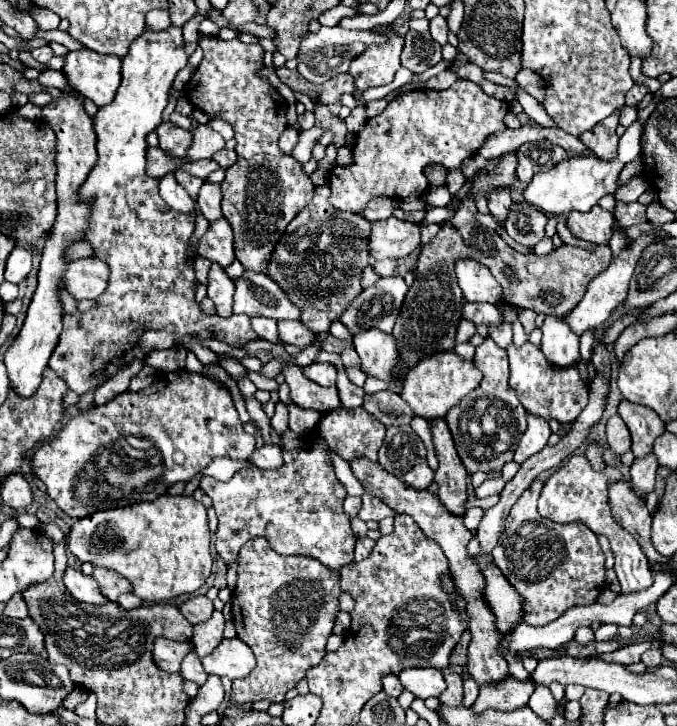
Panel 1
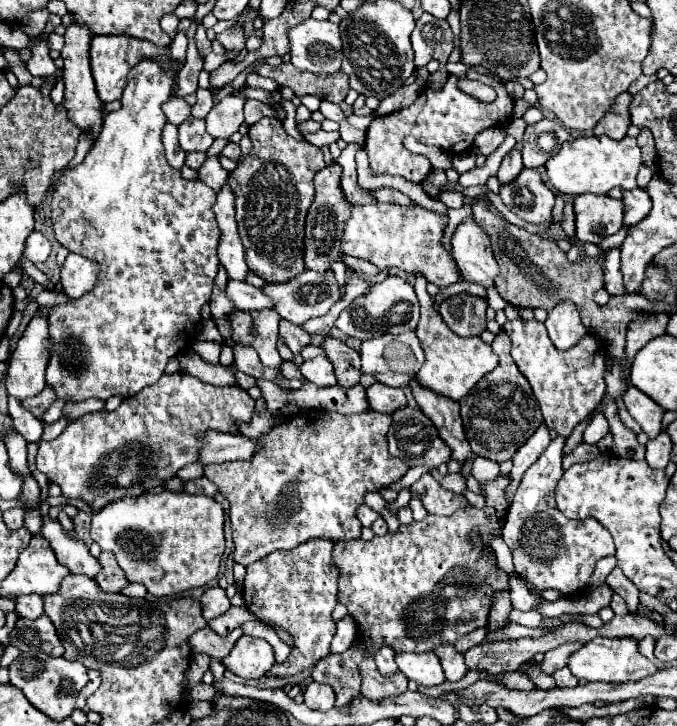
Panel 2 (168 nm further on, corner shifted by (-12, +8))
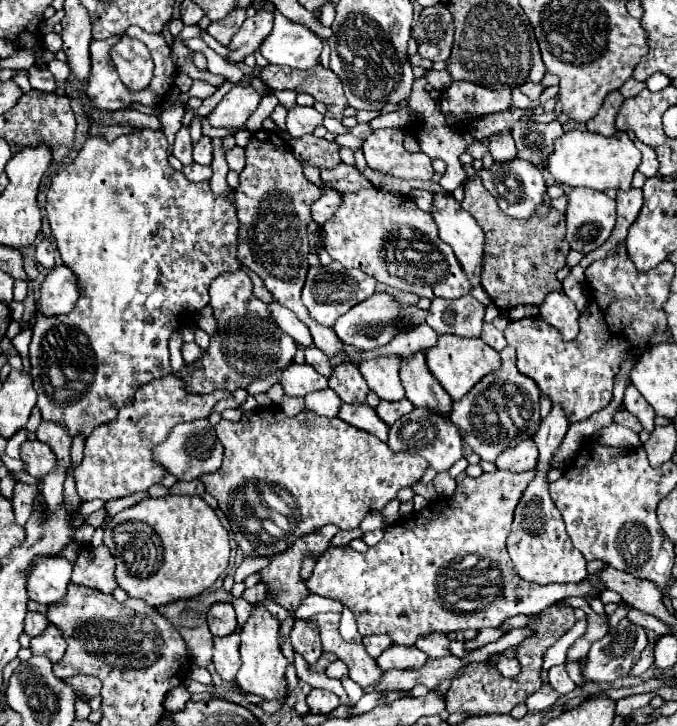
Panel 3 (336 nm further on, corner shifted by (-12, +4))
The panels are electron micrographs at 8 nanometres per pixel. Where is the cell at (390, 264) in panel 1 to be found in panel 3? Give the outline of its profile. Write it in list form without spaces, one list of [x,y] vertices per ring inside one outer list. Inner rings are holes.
[[[332,263],[332,265],[318,265],[318,267],[310,267],[310,275],[304,283],[302,289],[302,303],[306,305],[310,317],[326,327],[332,327],[334,321],[338,317],[342,317],[350,307],[354,307],[356,303],[368,299],[376,289],[376,279],[368,277],[366,273],[360,273],[360,269],[346,269],[340,263]]]

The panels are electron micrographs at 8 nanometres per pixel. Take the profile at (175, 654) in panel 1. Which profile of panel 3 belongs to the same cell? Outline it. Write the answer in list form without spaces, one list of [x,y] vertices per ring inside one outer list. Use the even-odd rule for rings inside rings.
[[[236,633],[226,635],[226,637],[214,637],[214,665],[218,669],[218,675],[224,681],[234,681],[238,669],[240,669],[240,637]]]

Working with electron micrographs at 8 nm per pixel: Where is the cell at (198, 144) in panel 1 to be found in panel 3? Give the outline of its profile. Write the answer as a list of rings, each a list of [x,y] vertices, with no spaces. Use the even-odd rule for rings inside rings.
[[[234,85],[234,89],[224,95],[224,99],[206,119],[212,127],[240,129],[246,119],[254,113],[258,103],[260,95],[250,85]]]

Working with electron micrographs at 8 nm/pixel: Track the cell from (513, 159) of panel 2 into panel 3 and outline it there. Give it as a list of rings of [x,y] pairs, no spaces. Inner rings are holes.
[[[506,131],[506,133],[490,137],[490,153],[492,153],[496,163],[508,163],[508,161],[516,159],[518,153],[516,153],[512,135]]]

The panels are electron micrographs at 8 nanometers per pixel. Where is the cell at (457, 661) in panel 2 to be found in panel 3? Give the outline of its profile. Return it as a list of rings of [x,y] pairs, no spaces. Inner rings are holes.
[[[432,633],[424,639],[420,639],[416,643],[416,647],[424,653],[428,653],[428,657],[432,659],[440,659],[440,657],[448,657],[450,655],[450,641],[446,635],[442,633]]]

